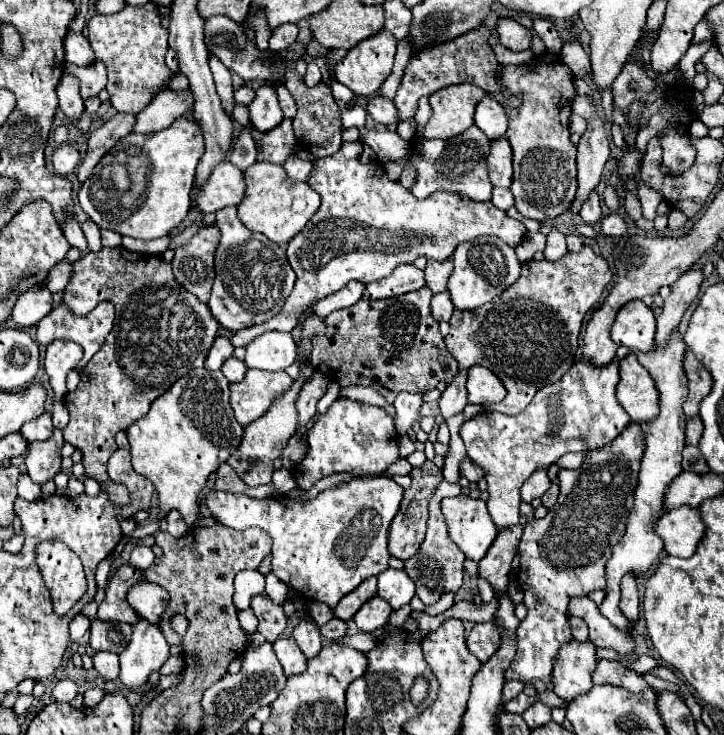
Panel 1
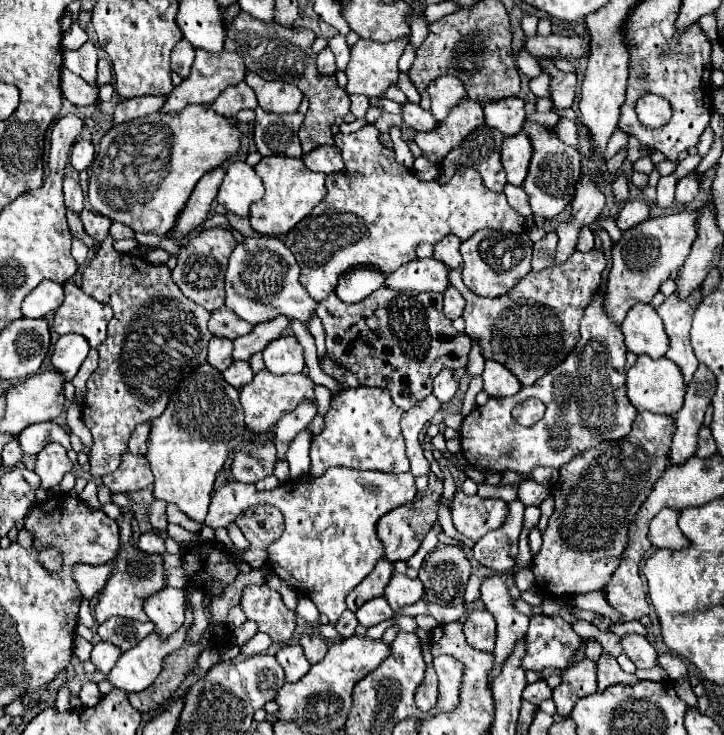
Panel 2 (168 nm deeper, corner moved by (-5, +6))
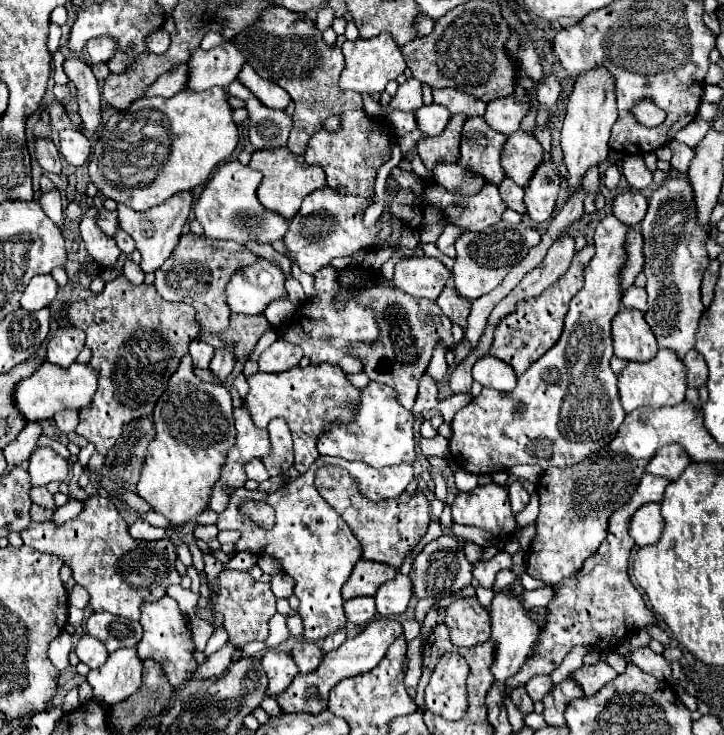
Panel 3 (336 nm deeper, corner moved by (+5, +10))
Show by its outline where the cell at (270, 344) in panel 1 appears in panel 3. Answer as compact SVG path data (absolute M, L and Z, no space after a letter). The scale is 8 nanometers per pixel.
M278 338L272 346L268 346L258 364L260 364L260 372L286 372L290 368L296 368L298 362L302 360L304 352L300 346Z

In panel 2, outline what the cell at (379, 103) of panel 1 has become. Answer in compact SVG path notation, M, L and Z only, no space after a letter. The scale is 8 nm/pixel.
M406 102L400 106L402 108L402 120L406 126L414 128L414 130L430 130L430 128L436 128L436 120L430 112L422 110L418 104L412 104L412 102Z

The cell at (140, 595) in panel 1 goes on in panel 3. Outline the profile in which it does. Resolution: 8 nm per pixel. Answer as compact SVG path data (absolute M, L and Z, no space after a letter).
M164 596L156 602L144 604L142 610L142 618L140 624L144 628L144 636L138 642L138 658L140 660L154 660L162 666L164 676L168 678L172 690L176 690L178 686L182 686L188 676L196 670L196 660L194 660L194 642L192 642L192 630L190 630L190 622L188 618L184 618L184 614L180 612L176 600L172 600L170 596Z

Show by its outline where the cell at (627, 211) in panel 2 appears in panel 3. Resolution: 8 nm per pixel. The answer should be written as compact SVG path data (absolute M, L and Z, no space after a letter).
M622 192L616 200L614 200L614 216L628 224L628 226L636 226L642 222L644 214L646 214L646 208L648 208L648 200L640 194L640 192Z

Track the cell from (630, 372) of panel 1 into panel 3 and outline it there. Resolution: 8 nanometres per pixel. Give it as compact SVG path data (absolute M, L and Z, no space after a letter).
M668 348L658 350L656 358L650 362L628 362L628 366L618 376L622 408L626 412L632 412L640 406L662 408L662 406L680 404L684 400L684 382L686 382L686 368L674 350Z

